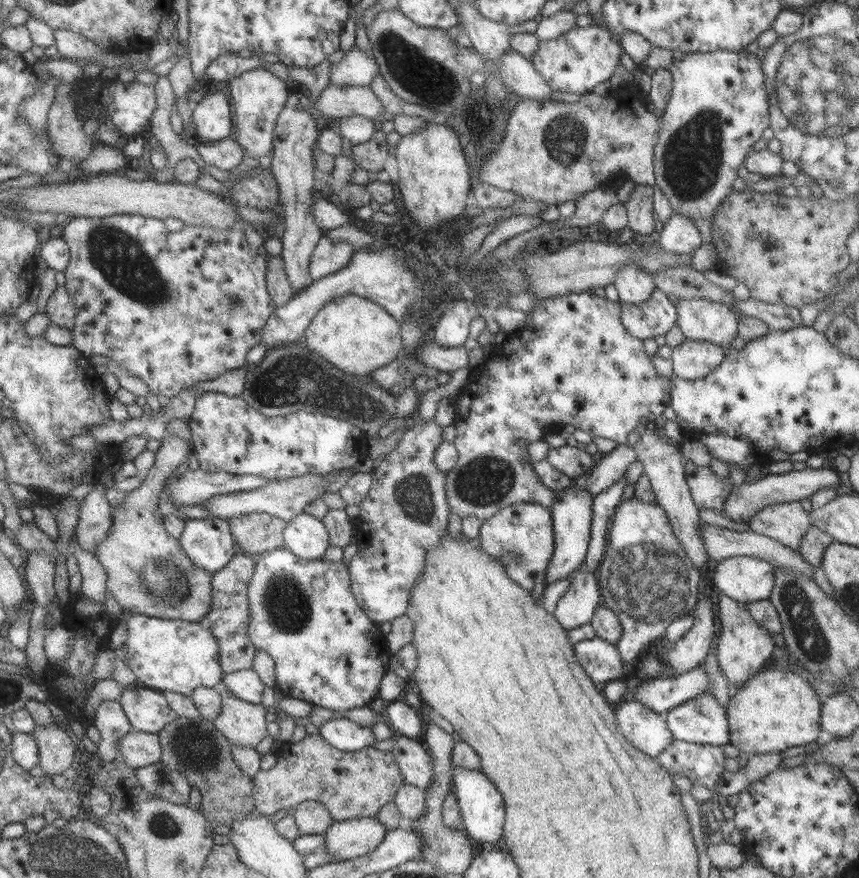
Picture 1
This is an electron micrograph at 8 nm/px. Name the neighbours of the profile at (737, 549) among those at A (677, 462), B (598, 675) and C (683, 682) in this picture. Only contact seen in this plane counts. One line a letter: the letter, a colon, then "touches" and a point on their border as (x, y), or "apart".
A: touches (701, 539)
B: apart
C: apart

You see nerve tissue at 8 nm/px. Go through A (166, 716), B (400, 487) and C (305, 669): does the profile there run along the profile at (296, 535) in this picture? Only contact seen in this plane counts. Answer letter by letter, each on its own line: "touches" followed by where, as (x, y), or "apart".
A: apart
B: apart
C: touches (299, 557)

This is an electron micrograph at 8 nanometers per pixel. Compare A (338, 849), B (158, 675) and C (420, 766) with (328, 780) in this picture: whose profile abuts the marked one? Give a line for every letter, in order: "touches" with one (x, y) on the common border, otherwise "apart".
A: touches (354, 817)
B: apart
C: touches (396, 766)

